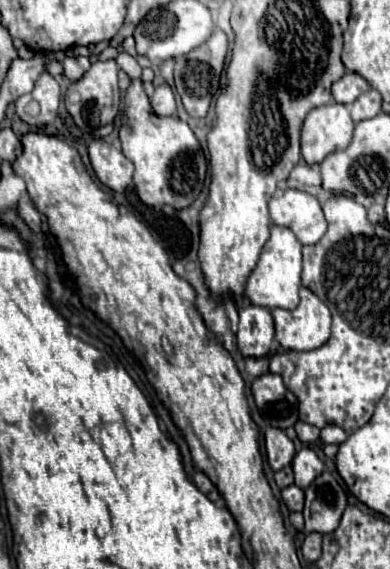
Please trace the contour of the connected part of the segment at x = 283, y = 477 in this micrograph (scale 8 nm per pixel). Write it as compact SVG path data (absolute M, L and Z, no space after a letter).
M285 466L285 468L277 470L275 472L275 482L277 482L279 488L285 488L285 486L293 484L293 470L291 470L291 466Z

